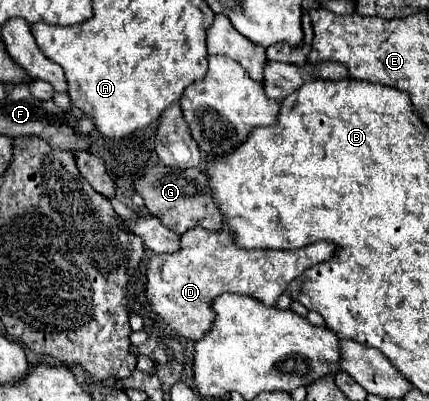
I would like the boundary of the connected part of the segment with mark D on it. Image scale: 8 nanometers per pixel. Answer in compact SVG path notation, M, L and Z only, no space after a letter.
M200 227L180 235L180 247L174 255L154 253L146 265L146 299L154 313L178 335L198 341L212 325L210 303L220 293L238 293L256 297L264 305L274 305L286 285L304 273L304 269L330 259L334 245L318 241L292 251L274 249L240 249L228 231L206 231Z

